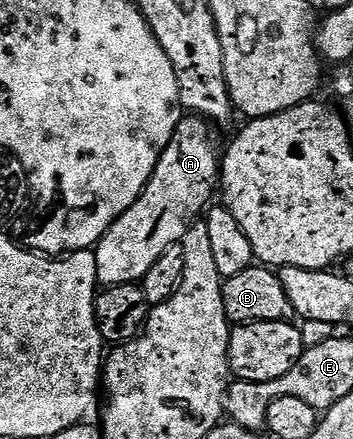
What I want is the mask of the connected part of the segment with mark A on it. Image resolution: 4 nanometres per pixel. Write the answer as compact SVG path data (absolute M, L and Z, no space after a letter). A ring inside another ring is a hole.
M195 114L184 115L179 121L173 138L169 138L169 146L165 146L137 202L133 202L133 206L129 206L129 210L125 210L125 214L121 214L121 218L109 226L93 249L100 285L142 281L143 276L149 274L149 266L153 266L153 262L157 262L157 258L161 258L169 246L180 243L198 217L195 215L199 211L200 215L208 207L207 199L214 188L216 191L221 176L221 160L217 152L215 156L210 130L208 121Z

